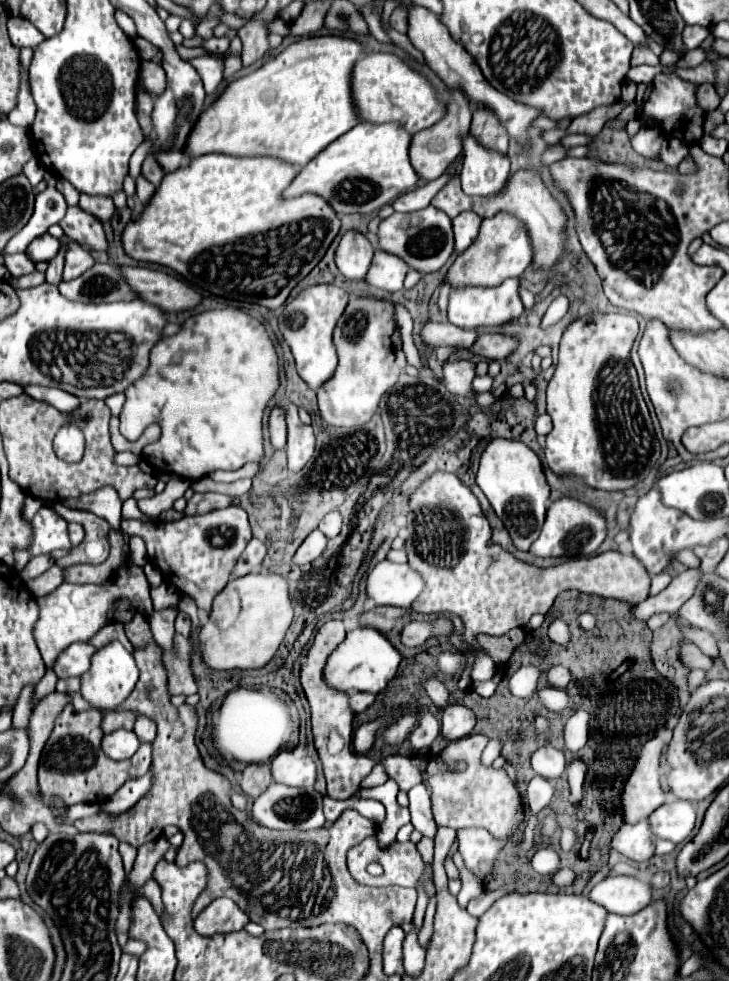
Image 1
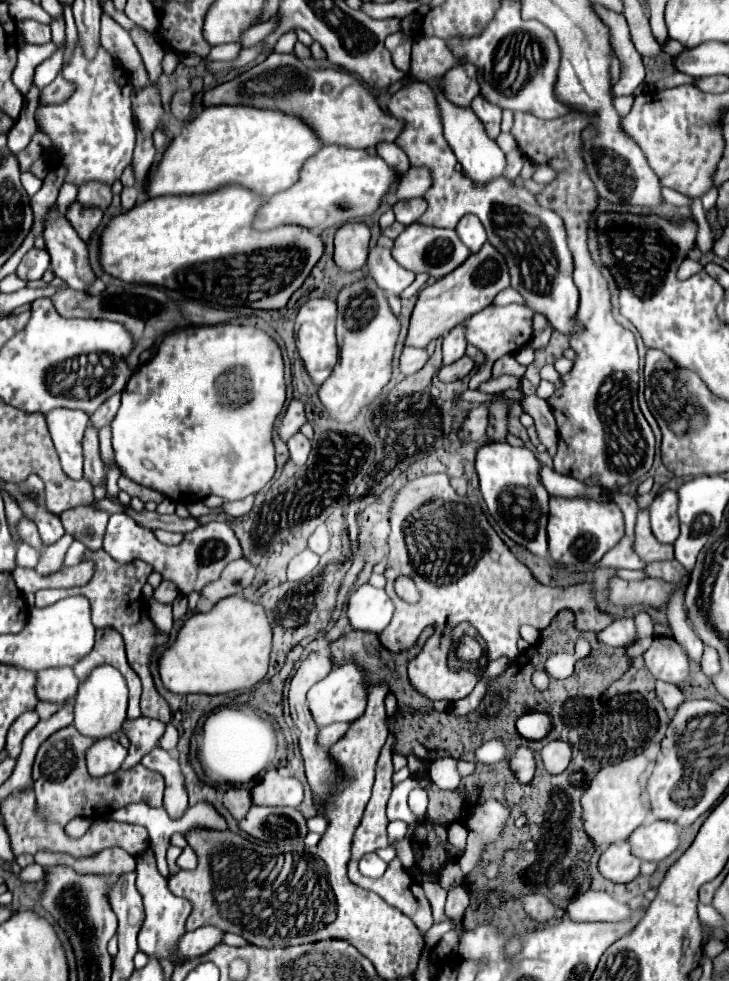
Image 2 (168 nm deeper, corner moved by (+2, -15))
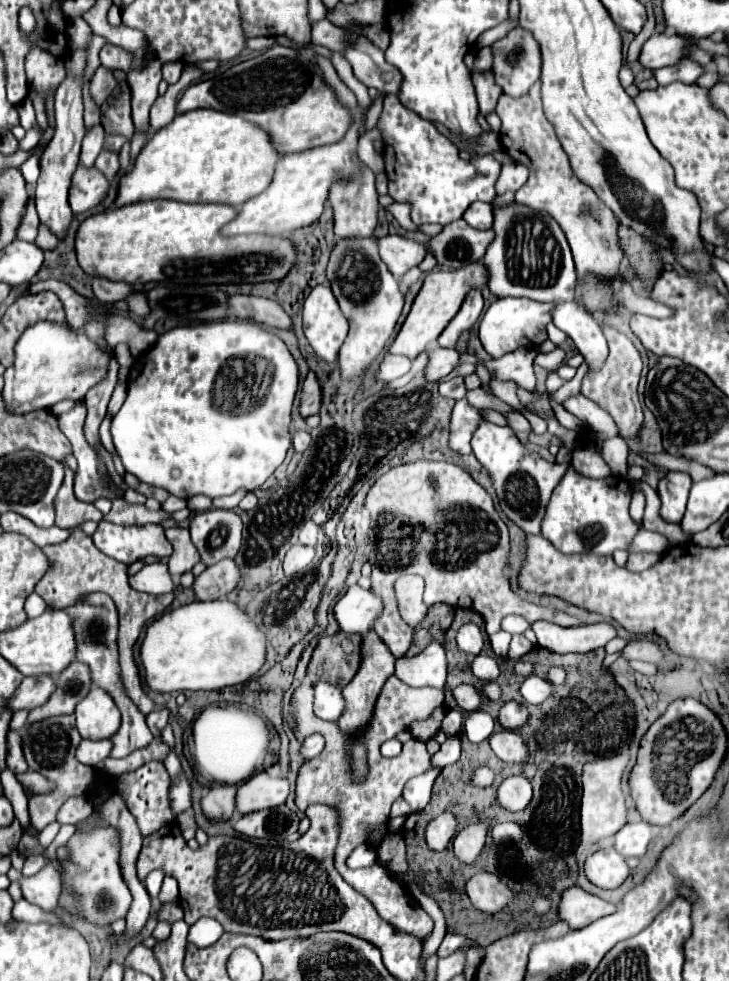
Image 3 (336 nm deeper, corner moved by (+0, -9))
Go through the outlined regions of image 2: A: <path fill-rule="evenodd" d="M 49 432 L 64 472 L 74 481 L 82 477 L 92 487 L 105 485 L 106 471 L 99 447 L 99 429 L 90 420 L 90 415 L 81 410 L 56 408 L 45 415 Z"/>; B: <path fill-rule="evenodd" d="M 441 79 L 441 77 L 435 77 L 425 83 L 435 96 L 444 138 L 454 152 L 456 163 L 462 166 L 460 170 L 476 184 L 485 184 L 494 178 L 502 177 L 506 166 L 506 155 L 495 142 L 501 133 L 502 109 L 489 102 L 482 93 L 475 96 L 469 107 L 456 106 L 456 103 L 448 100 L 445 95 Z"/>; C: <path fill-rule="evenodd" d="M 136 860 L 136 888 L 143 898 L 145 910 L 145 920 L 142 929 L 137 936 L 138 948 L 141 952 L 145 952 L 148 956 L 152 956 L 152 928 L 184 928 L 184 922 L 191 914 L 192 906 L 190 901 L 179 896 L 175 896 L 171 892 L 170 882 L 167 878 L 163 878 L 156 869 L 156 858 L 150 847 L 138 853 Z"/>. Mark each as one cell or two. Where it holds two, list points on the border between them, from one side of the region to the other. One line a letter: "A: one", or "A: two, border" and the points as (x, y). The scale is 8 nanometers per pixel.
A: two, border (90, 420), (86, 424), (81, 439), (83, 476)
B: two, border (468, 107), (475, 114), (484, 131), (494, 139)
C: one

